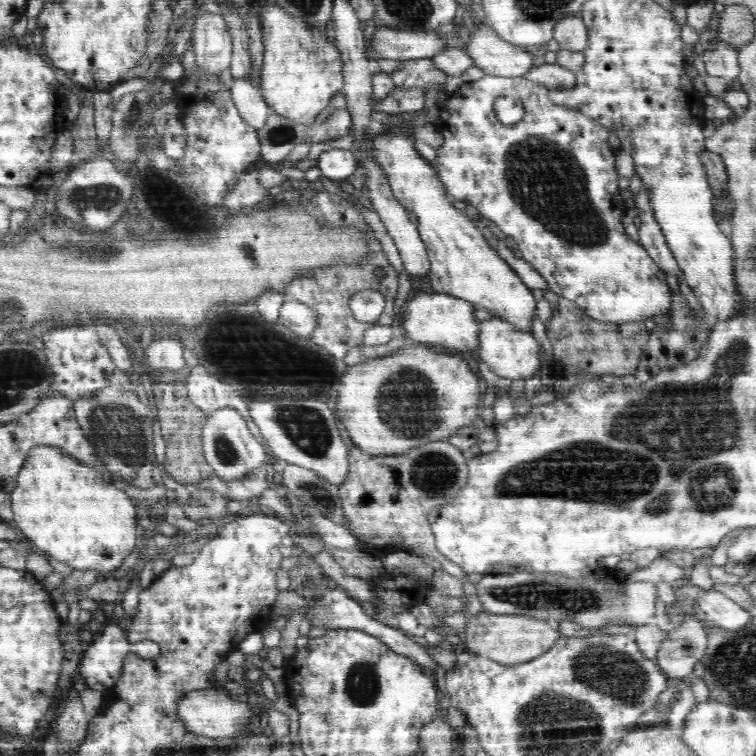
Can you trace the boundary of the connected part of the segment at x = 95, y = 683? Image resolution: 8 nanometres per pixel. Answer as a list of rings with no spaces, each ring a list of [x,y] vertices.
[[[109,624],[102,633],[98,634],[91,643],[85,645],[86,650],[79,666],[78,676],[85,680],[86,687],[105,693],[110,690],[123,676],[124,660],[129,655],[154,658],[159,656],[159,647],[151,641],[141,641],[131,644],[127,638],[127,631],[119,625]]]

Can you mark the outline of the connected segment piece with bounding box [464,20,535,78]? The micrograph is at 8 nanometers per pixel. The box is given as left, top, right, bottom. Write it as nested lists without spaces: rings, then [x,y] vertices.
[[[482,22],[482,26],[470,26],[470,40],[464,47],[474,65],[486,75],[512,78],[528,74],[534,68],[534,56],[504,41]]]

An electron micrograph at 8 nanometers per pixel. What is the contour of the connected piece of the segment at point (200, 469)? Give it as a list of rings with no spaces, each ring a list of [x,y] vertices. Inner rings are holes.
[[[185,383],[150,384],[151,404],[157,409],[156,419],[160,422],[162,438],[165,442],[166,459],[163,466],[176,482],[190,486],[200,483],[214,473],[214,468],[205,459],[202,448],[202,428],[207,417],[200,408],[190,402]]]

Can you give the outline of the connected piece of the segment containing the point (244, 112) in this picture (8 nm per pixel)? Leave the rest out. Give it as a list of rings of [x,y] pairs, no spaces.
[[[254,77],[233,79],[230,90],[232,103],[238,109],[240,116],[254,128],[266,124],[269,117],[269,105],[263,100],[259,84]]]

